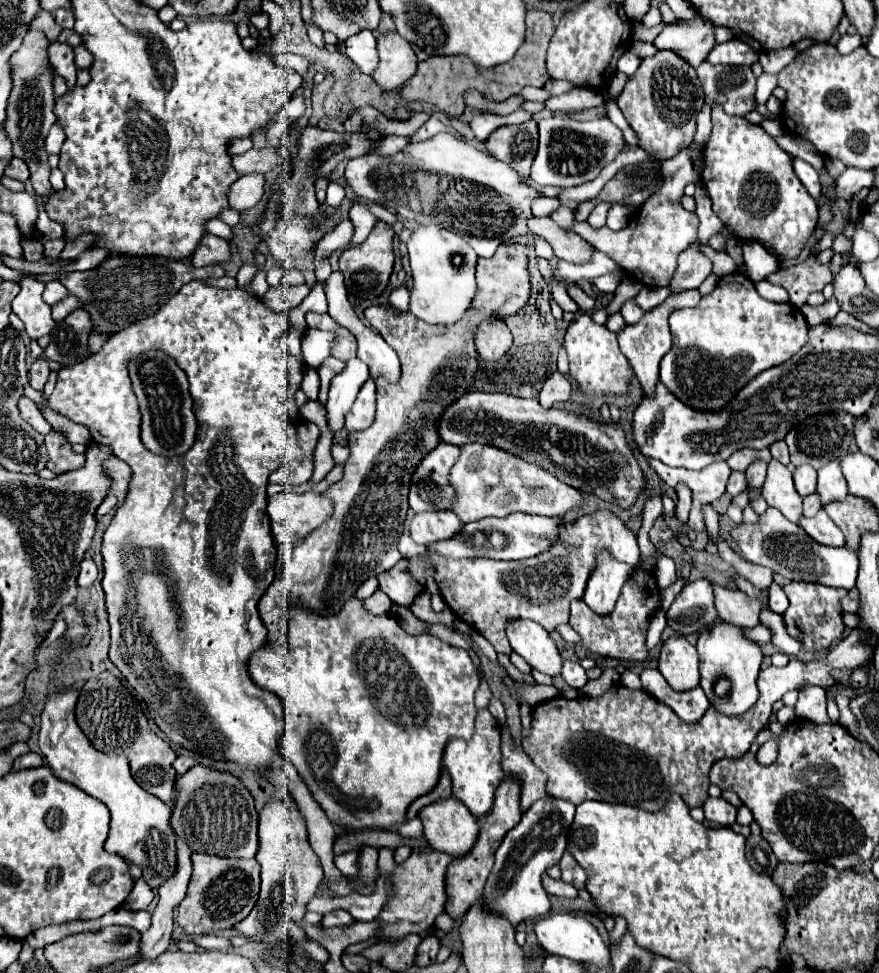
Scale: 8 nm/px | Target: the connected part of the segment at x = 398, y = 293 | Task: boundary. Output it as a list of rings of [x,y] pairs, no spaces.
[[[400,286],[400,288],[394,288],[388,296],[388,302],[392,306],[396,306],[398,310],[408,310],[408,302],[410,302],[410,290],[406,286]]]

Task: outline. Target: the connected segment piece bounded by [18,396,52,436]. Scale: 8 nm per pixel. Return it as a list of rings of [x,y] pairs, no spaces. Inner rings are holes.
[[[22,396],[20,402],[18,402],[18,410],[20,410],[20,416],[24,418],[24,422],[28,422],[36,432],[40,432],[40,434],[46,436],[52,430],[50,424],[46,422],[46,418],[42,416],[42,412],[38,410],[38,406],[30,398]]]

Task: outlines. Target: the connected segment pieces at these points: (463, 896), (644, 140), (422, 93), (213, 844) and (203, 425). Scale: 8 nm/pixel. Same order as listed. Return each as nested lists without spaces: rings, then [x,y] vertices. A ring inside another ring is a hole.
[[[504,776],[500,786],[496,788],[494,808],[490,810],[488,816],[478,820],[480,834],[478,834],[478,842],[474,844],[474,850],[470,850],[470,854],[466,854],[462,858],[452,860],[448,870],[446,870],[446,904],[444,904],[444,912],[448,916],[458,920],[480,898],[480,890],[484,888],[484,882],[486,882],[486,878],[488,878],[488,874],[492,870],[492,854],[496,852],[496,846],[500,846],[504,834],[512,826],[516,826],[516,822],[520,822],[520,816],[522,816],[522,810],[520,810],[520,780],[516,776]]]
[[[662,50],[642,60],[640,68],[628,78],[616,102],[630,128],[636,132],[638,146],[650,154],[654,162],[664,162],[674,158],[692,142],[696,116],[704,104],[704,92],[700,80],[696,78],[696,70],[688,66],[678,54]]]
[[[532,10],[526,14],[526,40],[514,54],[510,62],[504,62],[494,68],[478,68],[472,64],[472,60],[464,54],[458,56],[430,56],[424,62],[418,62],[418,72],[414,78],[406,82],[406,86],[400,92],[400,98],[404,102],[428,102],[436,106],[446,116],[460,116],[466,110],[464,94],[468,90],[478,90],[484,98],[502,102],[512,94],[518,94],[524,86],[536,86],[542,88],[546,84],[548,70],[546,70],[546,50],[550,44],[550,38],[554,36],[554,20],[548,12]]]
[[[194,766],[184,776],[176,780],[176,810],[172,812],[172,830],[188,838],[192,852],[204,852],[214,856],[234,856],[234,858],[254,858],[258,852],[258,814],[254,810],[254,798],[244,788],[244,784],[228,772],[218,772],[206,766]]]
[[[190,282],[184,288],[178,290],[154,316],[142,318],[138,322],[132,322],[124,330],[116,332],[98,354],[90,356],[86,362],[80,362],[70,368],[62,368],[58,372],[58,382],[48,398],[48,406],[60,414],[66,416],[68,420],[82,424],[90,430],[92,442],[110,446],[114,456],[124,460],[132,468],[132,478],[128,484],[126,500],[122,506],[114,512],[110,526],[106,528],[102,536],[102,556],[104,556],[104,578],[102,578],[102,588],[106,590],[106,606],[108,606],[108,620],[110,620],[110,634],[112,634],[112,644],[110,644],[110,660],[112,664],[122,672],[122,676],[130,682],[130,686],[146,700],[148,710],[152,720],[160,726],[166,736],[184,746],[186,750],[192,750],[196,754],[212,756],[212,758],[222,758],[222,760],[232,760],[236,764],[242,764],[252,770],[262,770],[270,768],[274,764],[274,756],[278,754],[280,748],[280,736],[284,732],[284,708],[280,706],[280,698],[276,694],[256,686],[248,674],[248,662],[250,656],[266,644],[266,626],[262,624],[256,604],[260,596],[266,592],[266,588],[274,580],[274,568],[276,568],[276,544],[272,542],[270,534],[270,518],[266,514],[266,486],[268,486],[268,476],[276,472],[282,464],[290,462],[296,458],[296,440],[290,438],[288,434],[294,434],[292,422],[298,418],[296,412],[296,402],[294,402],[294,392],[300,388],[302,382],[302,368],[300,362],[288,356],[288,352],[282,346],[282,338],[290,326],[290,318],[286,312],[274,312],[270,310],[260,298],[248,294],[242,288],[234,290],[220,290],[206,286],[202,282]],[[158,348],[172,356],[176,364],[186,372],[188,382],[190,382],[190,394],[194,398],[194,414],[198,422],[198,432],[196,432],[196,442],[194,446],[178,460],[178,458],[166,458],[152,454],[150,450],[144,448],[140,440],[140,410],[136,406],[136,396],[132,387],[126,362],[130,358],[136,358],[136,354],[142,354],[144,350]],[[146,618],[152,622],[152,636],[150,630],[146,628]]]

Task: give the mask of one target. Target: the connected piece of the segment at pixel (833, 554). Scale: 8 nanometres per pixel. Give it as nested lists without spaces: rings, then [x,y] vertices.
[[[768,508],[758,524],[738,524],[732,530],[732,538],[736,540],[744,560],[770,568],[772,572],[782,574],[788,580],[802,580],[802,582],[818,582],[832,588],[852,590],[856,586],[858,574],[858,556],[848,548],[828,548],[812,542],[806,538],[800,526],[788,522],[778,510]]]

